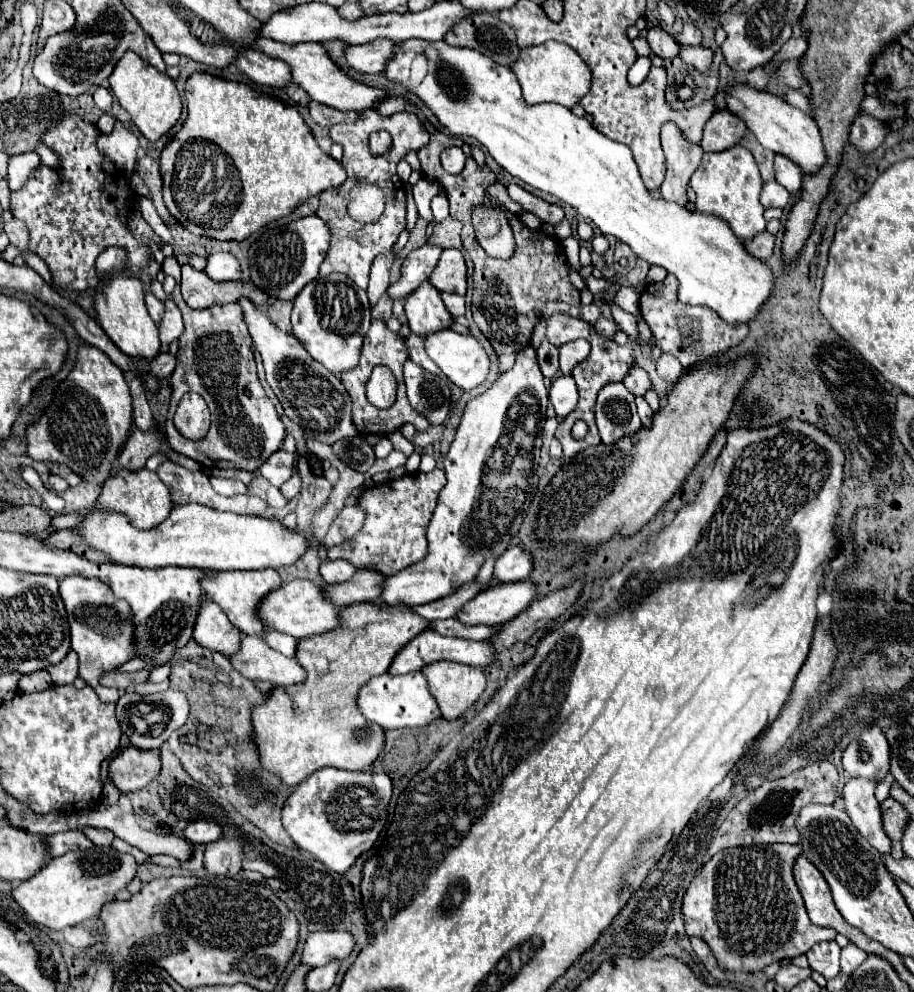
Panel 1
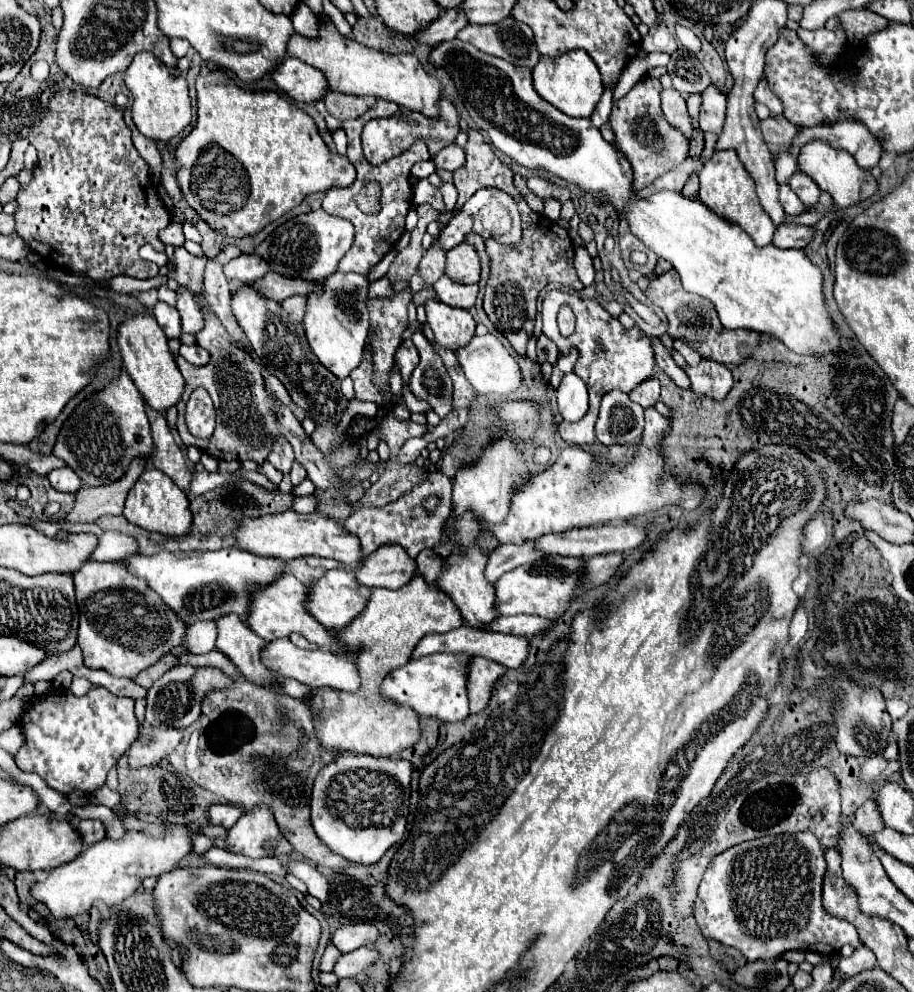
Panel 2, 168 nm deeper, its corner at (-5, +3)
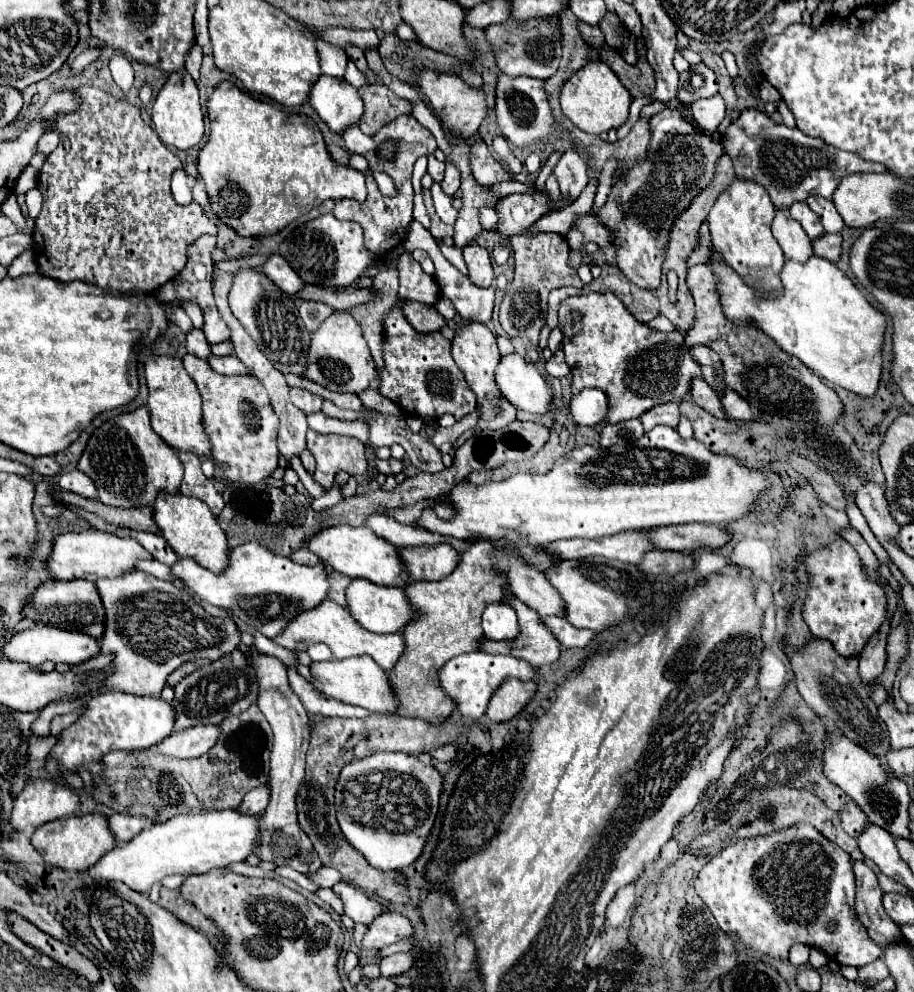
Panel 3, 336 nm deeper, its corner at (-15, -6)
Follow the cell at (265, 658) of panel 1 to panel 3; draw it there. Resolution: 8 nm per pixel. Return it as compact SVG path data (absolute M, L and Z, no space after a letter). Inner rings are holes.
M370 656L330 660L330 662L312 662L310 674L312 674L312 686L328 698L336 698L340 702L362 706L370 712L380 712L380 714L388 714L396 710L396 698L392 696L386 672Z

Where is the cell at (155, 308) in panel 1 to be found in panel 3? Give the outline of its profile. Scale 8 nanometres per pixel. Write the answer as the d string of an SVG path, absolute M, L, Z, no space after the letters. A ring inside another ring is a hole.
M192 328L190 332L186 332L186 352L194 354L198 358L208 358L210 356L210 344L208 340L204 340L204 332L198 328Z

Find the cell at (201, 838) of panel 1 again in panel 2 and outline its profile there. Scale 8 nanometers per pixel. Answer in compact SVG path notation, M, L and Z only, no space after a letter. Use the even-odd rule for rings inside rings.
M228 803L212 805L210 807L210 823L230 829L240 819L242 813L244 813L244 809L240 805L228 805Z

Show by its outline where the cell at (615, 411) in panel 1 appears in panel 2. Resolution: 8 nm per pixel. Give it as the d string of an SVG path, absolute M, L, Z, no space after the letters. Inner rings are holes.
M610 391L600 405L600 417L596 423L596 439L602 445L632 445L640 439L644 429L644 409L632 403L622 391Z

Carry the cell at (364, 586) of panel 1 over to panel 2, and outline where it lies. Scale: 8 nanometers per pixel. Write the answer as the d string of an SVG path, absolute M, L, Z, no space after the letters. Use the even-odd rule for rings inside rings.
M382 545L356 567L356 577L366 587L400 589L416 575L414 563L416 561L408 557L404 547Z

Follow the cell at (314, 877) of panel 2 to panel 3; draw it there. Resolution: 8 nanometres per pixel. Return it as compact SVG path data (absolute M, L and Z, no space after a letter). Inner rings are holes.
M346 882L334 884L334 892L344 904L344 914L350 916L354 922L370 924L378 914L388 912L386 906L370 900L364 892L360 892L358 888L354 888L354 886L346 884Z

